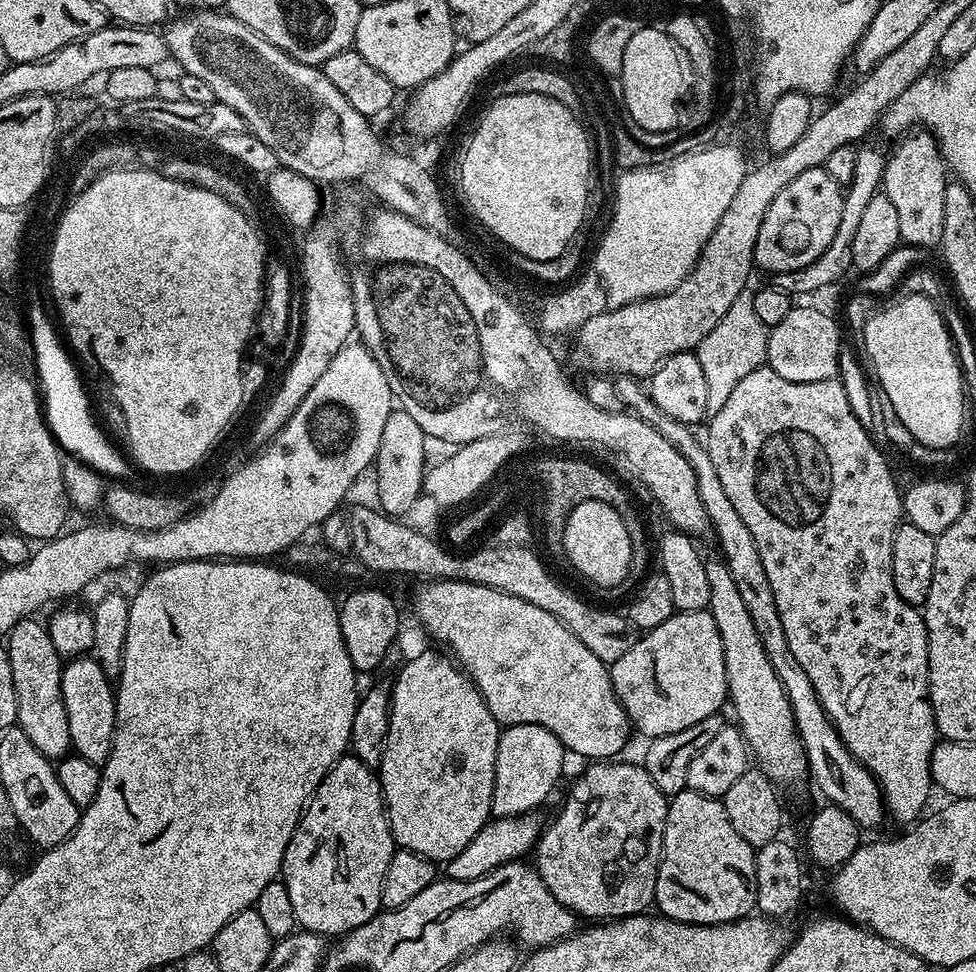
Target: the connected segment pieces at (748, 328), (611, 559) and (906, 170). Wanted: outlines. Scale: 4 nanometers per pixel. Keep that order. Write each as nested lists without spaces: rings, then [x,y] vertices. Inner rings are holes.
[[[745,290],[738,294],[738,298],[734,298],[734,302],[730,306],[730,310],[726,310],[722,322],[718,322],[718,326],[714,326],[714,330],[710,330],[710,334],[706,334],[706,338],[702,338],[702,342],[694,351],[698,362],[702,362],[702,370],[706,377],[706,410],[708,414],[722,410],[722,406],[726,402],[726,398],[730,398],[734,386],[738,386],[738,382],[742,382],[742,378],[746,378],[746,374],[750,374],[750,370],[765,367],[768,333],[769,328],[758,319],[758,314],[754,314],[752,292]]]
[[[591,500],[574,506],[574,510],[568,516],[564,527],[563,555],[568,556],[570,563],[576,567],[580,576],[585,576],[592,584],[600,588],[616,588],[632,572],[632,547],[630,546],[630,534],[626,534],[626,526],[622,526],[622,518],[606,502]]]
[[[927,130],[909,131],[907,134],[901,135],[895,141],[895,144],[896,149],[893,152],[891,149],[888,156],[888,165],[884,171],[883,195],[890,198],[891,204],[894,205],[894,210],[898,214],[898,230],[900,231],[901,241],[905,245],[913,244],[916,248],[935,249],[942,238],[946,186],[950,179],[949,173],[946,171],[944,157],[940,154],[935,137]]]

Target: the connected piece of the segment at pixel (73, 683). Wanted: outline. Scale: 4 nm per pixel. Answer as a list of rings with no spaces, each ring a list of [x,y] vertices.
[[[88,654],[69,659],[63,669],[62,694],[75,755],[103,765],[110,754],[116,733],[116,693],[113,681]]]

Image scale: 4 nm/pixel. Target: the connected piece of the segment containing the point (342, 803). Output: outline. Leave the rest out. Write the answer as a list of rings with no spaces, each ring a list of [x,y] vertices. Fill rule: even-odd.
[[[341,756],[326,778],[322,778],[286,846],[282,879],[290,893],[297,925],[305,932],[315,932],[325,938],[343,938],[358,926],[370,922],[370,918],[381,911],[382,878],[386,878],[386,866],[390,866],[390,858],[397,851],[398,845],[388,825],[379,775],[358,757]]]

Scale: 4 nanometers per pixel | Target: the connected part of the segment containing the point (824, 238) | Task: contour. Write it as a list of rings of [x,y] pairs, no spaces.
[[[824,167],[806,170],[770,202],[766,218],[758,230],[755,263],[771,270],[792,272],[795,268],[806,266],[818,258],[830,246],[834,234],[838,231],[838,222],[842,222],[842,186],[826,174]]]

